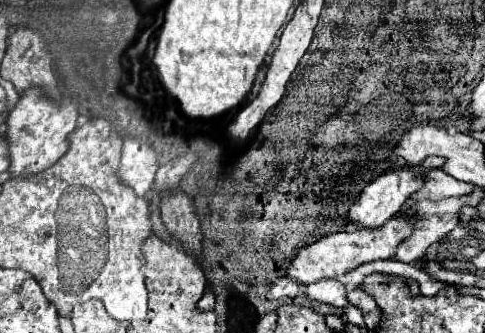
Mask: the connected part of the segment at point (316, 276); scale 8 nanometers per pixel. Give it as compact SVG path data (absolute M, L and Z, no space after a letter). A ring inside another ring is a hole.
M406 204L396 216L392 216L386 224L378 228L354 228L350 232L338 232L320 238L312 246L306 246L298 252L298 256L292 260L288 268L288 276L302 284L312 284L324 278L340 278L344 274L350 274L362 264L374 262L374 260L388 260L396 254L398 246L414 232L414 212L412 206Z

